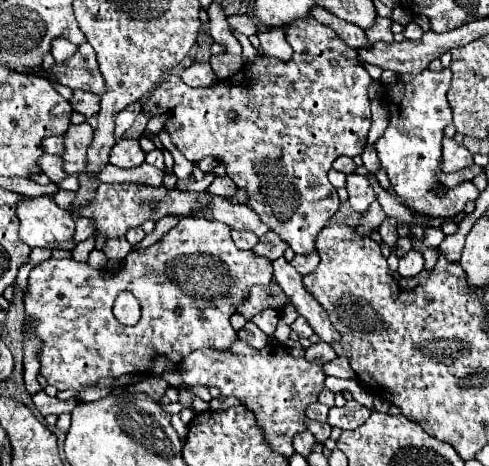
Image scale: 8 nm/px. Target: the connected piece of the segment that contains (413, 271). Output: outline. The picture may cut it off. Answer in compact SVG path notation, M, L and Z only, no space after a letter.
M411 248L405 256L401 256L397 272L399 272L401 276L405 276L405 278L411 278L411 276L417 276L417 274L423 270L423 264L425 264L423 254L421 254L419 250Z

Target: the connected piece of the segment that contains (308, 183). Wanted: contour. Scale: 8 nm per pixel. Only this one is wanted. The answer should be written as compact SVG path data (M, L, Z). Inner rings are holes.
M313 18L309 20L295 20L293 24L285 26L285 34L287 34L287 42L293 46L293 56L291 60L283 62L283 60L277 60L277 58L267 58L267 56L257 56L255 62L243 66L235 76L227 78L225 82L217 82L213 84L211 88L191 88L187 86L179 76L167 76L149 96L149 100L143 104L143 110L151 112L151 116L155 114L161 114L165 110L171 110L173 116L163 124L165 130L169 130L171 134L171 140L175 144L175 148L191 162L199 162L201 158L205 156L215 156L219 160L223 160L227 164L227 176L239 186L239 188L247 188L249 192L249 202L247 206L251 206L259 218L269 224L269 220L273 220L273 230L293 248L295 254L313 254L315 252L315 240L317 240L317 234L325 228L325 224L329 222L329 218L337 212L339 208L339 196L337 196L337 190L331 186L331 182L327 180L327 172L331 170L331 164L333 160L339 156L339 154L349 154L349 156L357 156L361 154L361 150L365 148L367 144L367 132L371 128L371 98L369 98L369 84L373 82L373 78L367 74L367 70L361 66L359 58L357 58L357 52L353 48L349 48L345 42L341 42L337 38L337 34L323 26L323 24L317 24ZM229 110L235 110L235 118L229 118L227 112Z

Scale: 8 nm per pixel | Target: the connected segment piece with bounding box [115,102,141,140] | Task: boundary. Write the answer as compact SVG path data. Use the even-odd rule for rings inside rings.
M133 102L133 104L129 104L129 108L125 108L125 110L121 110L117 114L117 120L115 120L115 140L123 138L123 132L133 124L133 120L137 118L139 112L141 112L141 104Z

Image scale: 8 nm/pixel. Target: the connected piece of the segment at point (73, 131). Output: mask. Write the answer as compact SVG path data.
M89 122L83 124L71 124L65 132L65 172L75 174L85 168L85 156L89 150L89 144L93 142L93 128Z

